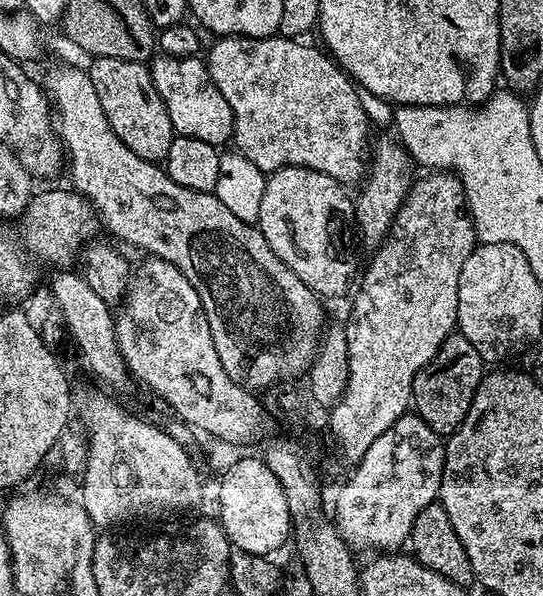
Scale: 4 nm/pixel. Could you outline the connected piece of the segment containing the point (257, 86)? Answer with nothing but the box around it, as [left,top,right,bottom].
[204,36,370,186]

